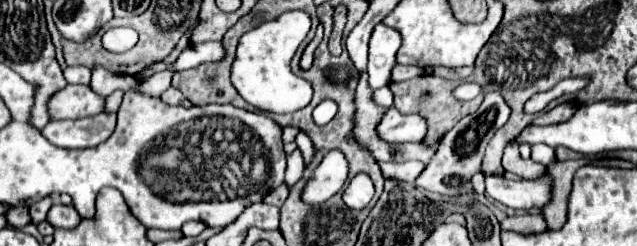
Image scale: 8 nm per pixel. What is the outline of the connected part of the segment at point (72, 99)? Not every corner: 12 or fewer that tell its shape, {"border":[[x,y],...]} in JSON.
{"border":[[68,84],[48,100],[50,120],[100,114],[90,86]]}

